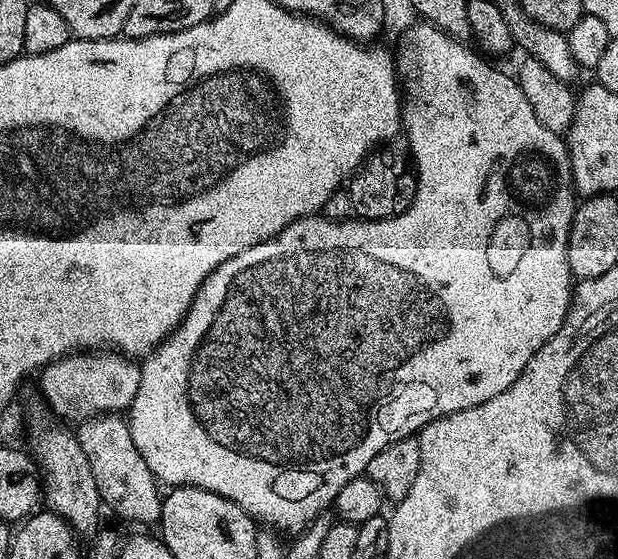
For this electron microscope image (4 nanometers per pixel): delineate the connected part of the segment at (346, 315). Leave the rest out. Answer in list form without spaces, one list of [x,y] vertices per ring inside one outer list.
[[[421,19],[416,23],[418,25],[413,25],[406,31],[405,38],[401,41],[401,50],[396,50],[395,53],[397,72],[403,82],[403,133],[404,136],[409,136],[410,150],[408,149],[408,152],[411,154],[411,161],[417,174],[417,190],[413,192],[413,202],[409,210],[397,217],[388,217],[378,221],[330,219],[324,215],[301,217],[298,221],[284,225],[278,231],[277,236],[268,237],[266,241],[255,243],[251,247],[247,247],[247,251],[239,251],[239,255],[224,261],[199,287],[187,315],[182,319],[175,332],[169,334],[152,353],[140,362],[139,395],[135,395],[133,406],[127,411],[131,439],[135,439],[135,447],[139,447],[143,459],[147,459],[147,467],[151,467],[151,471],[157,477],[158,482],[165,484],[166,481],[166,486],[169,487],[198,485],[201,489],[223,495],[234,501],[239,507],[243,507],[243,511],[247,511],[254,521],[281,535],[286,535],[285,533],[296,535],[303,532],[322,511],[328,510],[332,506],[333,501],[339,495],[339,491],[343,491],[345,484],[351,483],[351,479],[360,477],[365,473],[367,463],[371,463],[371,459],[375,459],[375,455],[379,455],[379,451],[383,451],[383,447],[387,447],[404,437],[420,434],[430,421],[435,421],[439,417],[449,417],[453,413],[470,409],[479,403],[487,403],[487,399],[495,399],[495,395],[503,395],[503,391],[507,391],[511,387],[511,383],[515,383],[515,379],[519,379],[519,375],[523,375],[523,371],[535,360],[539,347],[543,347],[543,343],[547,343],[547,339],[551,339],[560,331],[565,322],[565,317],[569,314],[569,304],[573,302],[575,278],[569,271],[567,239],[569,238],[573,212],[577,210],[579,204],[579,197],[573,187],[573,168],[571,167],[566,138],[560,133],[543,127],[543,123],[539,123],[539,119],[535,119],[535,111],[531,107],[531,103],[527,103],[527,95],[523,95],[516,76],[509,74],[508,77],[503,70],[488,65],[485,62],[488,60],[476,48],[473,48],[474,50],[468,49],[470,46],[466,42],[458,41],[456,37],[443,32],[430,21]]]

